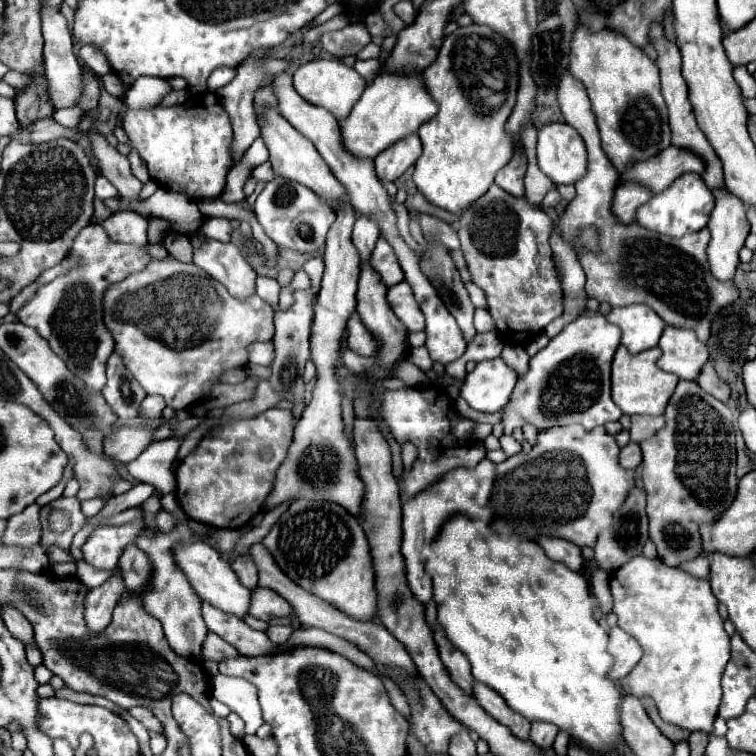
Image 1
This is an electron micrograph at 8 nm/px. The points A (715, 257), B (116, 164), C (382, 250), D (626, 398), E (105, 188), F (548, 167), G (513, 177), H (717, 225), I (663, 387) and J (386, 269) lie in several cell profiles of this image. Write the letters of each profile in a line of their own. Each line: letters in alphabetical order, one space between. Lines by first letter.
A H
B
C J
D I
E
F
G

